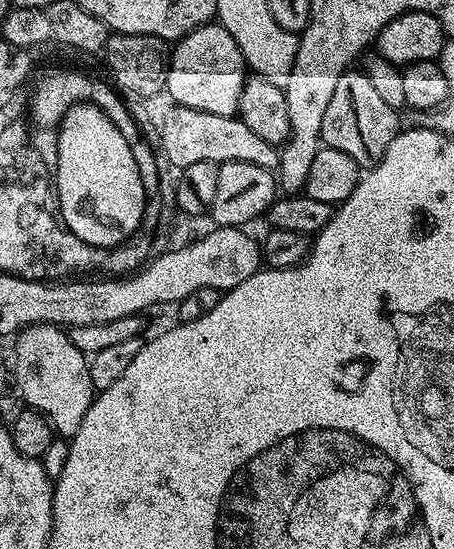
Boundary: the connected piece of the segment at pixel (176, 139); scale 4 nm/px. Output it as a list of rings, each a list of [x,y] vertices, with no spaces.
[[[174,105],[172,109],[173,111],[161,122],[159,150],[164,161],[166,158],[174,168],[180,168],[187,164],[199,164],[199,160],[207,160],[218,164],[222,162],[250,162],[251,164],[259,164],[259,168],[276,171],[279,161],[278,147],[267,144],[267,140],[263,140],[263,136],[255,136],[255,132],[251,132],[251,128],[247,128],[247,124],[243,124],[240,117],[215,116],[211,112],[199,112],[195,108],[178,105]]]

